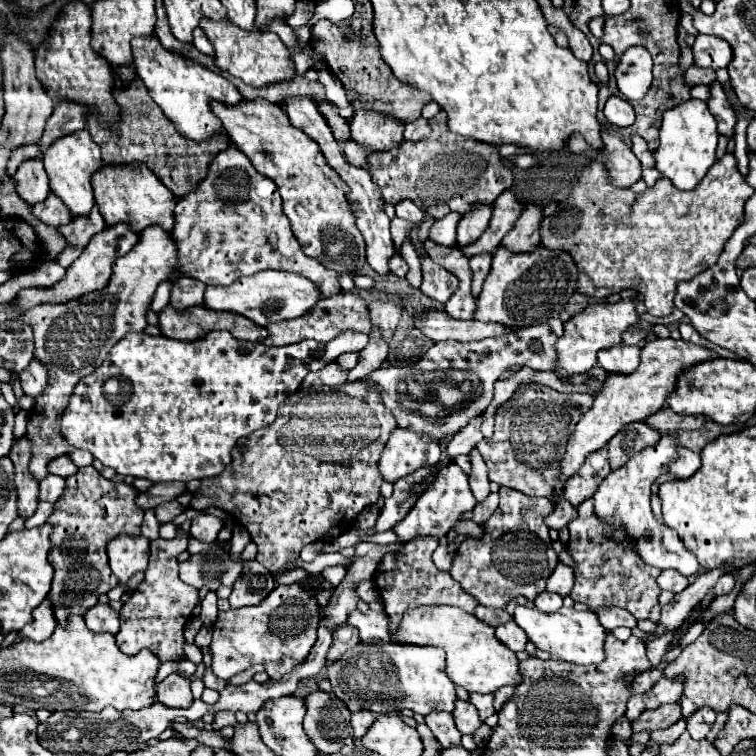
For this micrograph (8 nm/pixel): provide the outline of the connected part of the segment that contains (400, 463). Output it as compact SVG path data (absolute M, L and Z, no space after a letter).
M396 428L382 452L378 468L386 482L396 482L422 466L436 466L438 462L438 444L426 444L426 440L418 440L414 432Z

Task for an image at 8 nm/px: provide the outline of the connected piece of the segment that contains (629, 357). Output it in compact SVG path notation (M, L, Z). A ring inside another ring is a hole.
M614 346L604 352L598 352L598 364L606 372L618 372L618 374L630 374L638 368L640 360L640 348L638 346Z

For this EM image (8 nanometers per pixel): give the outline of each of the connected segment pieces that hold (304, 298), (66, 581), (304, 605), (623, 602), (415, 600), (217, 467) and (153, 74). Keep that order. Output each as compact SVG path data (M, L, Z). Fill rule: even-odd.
M262 270L254 276L242 276L230 286L206 286L202 306L208 310L234 312L246 316L258 326L266 326L270 322L304 316L318 300L318 288L314 288L314 284L310 284L310 280L304 276L292 276L292 272Z
M92 466L80 468L74 476L66 478L64 494L58 498L54 512L46 520L52 526L52 550L48 558L54 566L54 580L48 600L60 626L66 626L68 616L84 616L98 602L100 594L106 594L120 584L108 566L106 542L120 534L140 534L144 512L134 504L136 496L136 488L126 486L124 482L106 480Z
M298 584L276 586L258 606L220 612L210 644L212 672L218 678L228 680L254 664L264 664L266 674L272 680L280 680L310 654L310 648L316 642L318 622L320 614L314 594L306 592Z
M584 500L578 506L578 518L568 524L568 530L568 552L574 560L574 588L570 594L572 600L588 604L588 608L594 612L602 606L618 606L628 610L636 620L648 618L652 606L658 604L660 596L660 588L656 584L656 578L660 576L658 568L642 564L642 560L634 556L630 544L622 546L610 544L610 540L606 540L606 532L610 532L610 528L598 524L592 500Z
M414 540L412 544L406 544L400 552L392 552L386 554L382 558L382 562L378 564L376 572L374 572L374 588L380 594L380 602L384 606L384 612L389 618L390 634L394 634L398 630L402 616L418 606L458 606L466 612L474 612L474 608L478 606L476 598L468 592L462 590L462 586L452 580L452 576L444 570L438 570L432 562L432 552L436 550L438 540ZM390 560L394 560L396 564L414 564L414 566L400 566L394 568L394 572L390 574Z
M346 330L330 342L302 340L290 346L268 348L260 342L236 340L230 332L210 332L210 336L194 342L136 332L124 336L110 350L108 360L94 374L78 382L74 396L62 414L62 436L74 448L88 450L120 476L146 478L154 484L218 476L230 464L230 452L236 446L236 440L272 424L278 406L298 390L308 372L322 370L346 352L364 350L366 340L368 334Z
M156 36L134 38L132 52L134 52L136 74L144 80L152 100L162 108L166 118L176 126L176 130L184 138L200 142L200 140L208 140L216 134L226 134L226 130L222 128L222 122L214 116L210 104L220 102L226 106L236 106L236 104L244 102L242 94L230 80L210 72L208 68L204 68L192 60L186 60L174 52L164 50Z

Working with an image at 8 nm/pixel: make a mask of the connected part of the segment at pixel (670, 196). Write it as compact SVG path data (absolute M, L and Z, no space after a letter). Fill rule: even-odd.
M724 154L706 174L702 184L694 190L678 190L670 180L660 178L652 188L646 188L642 194L632 192L630 188L614 188L606 180L604 164L592 162L578 174L578 184L572 188L572 194L558 204L558 210L552 216L546 216L540 226L540 240L544 248L568 252L578 268L576 290L588 298L608 298L626 288L638 290L644 296L646 312L652 316L668 316L674 308L676 284L682 280L692 280L696 274L704 272L716 264L724 242L744 220L744 202L752 196L752 188L746 184L744 176L736 168L736 158Z

